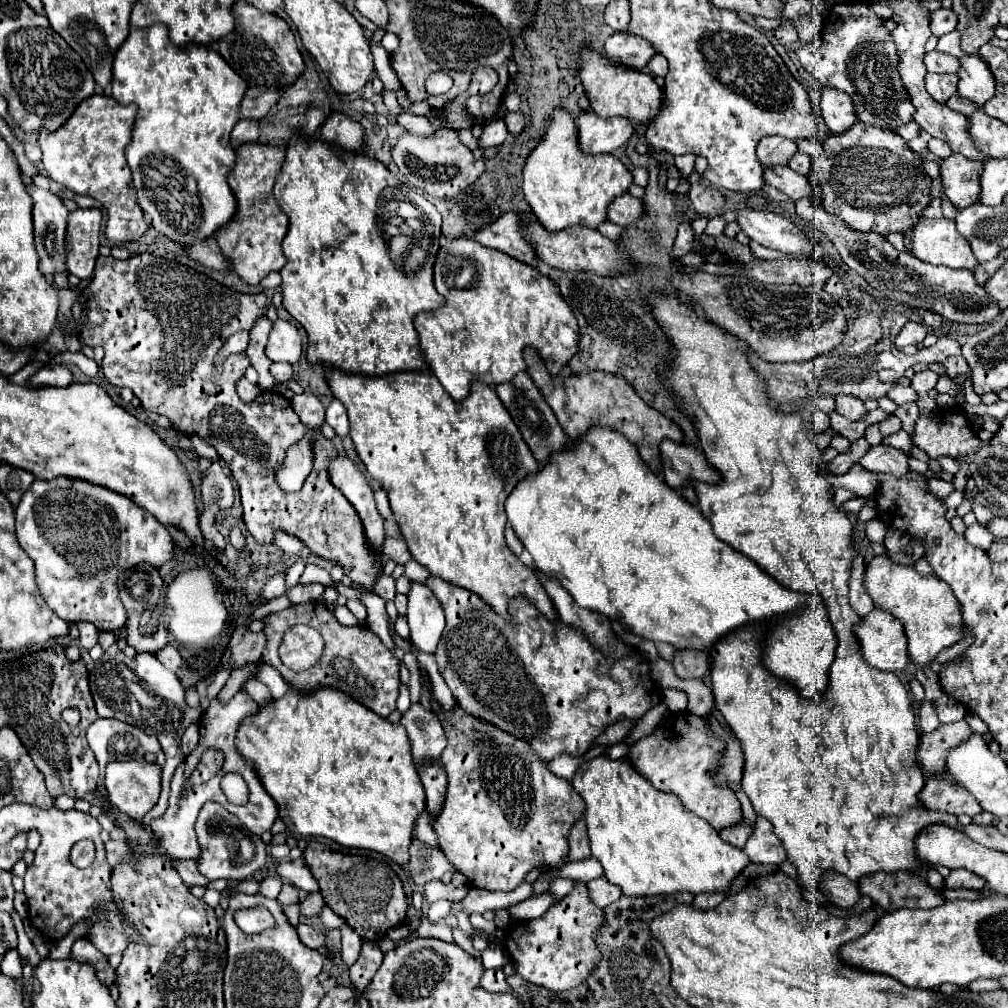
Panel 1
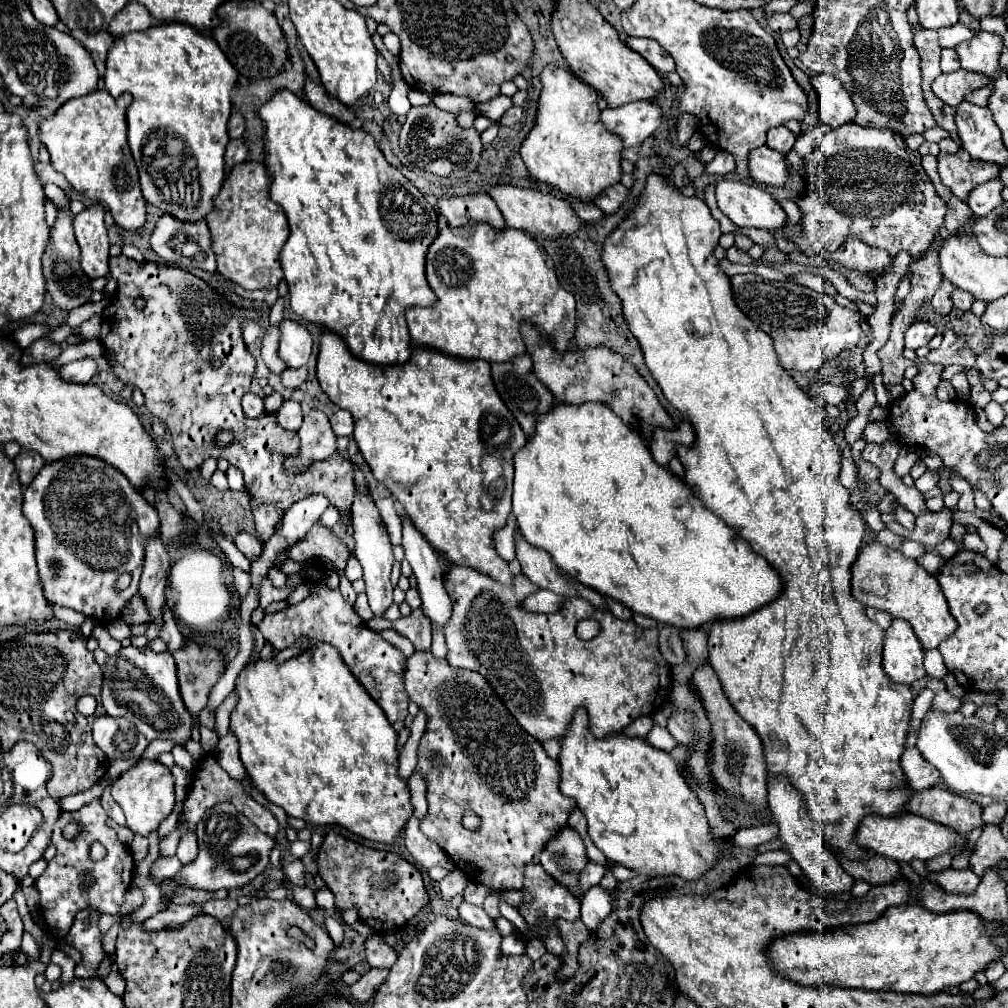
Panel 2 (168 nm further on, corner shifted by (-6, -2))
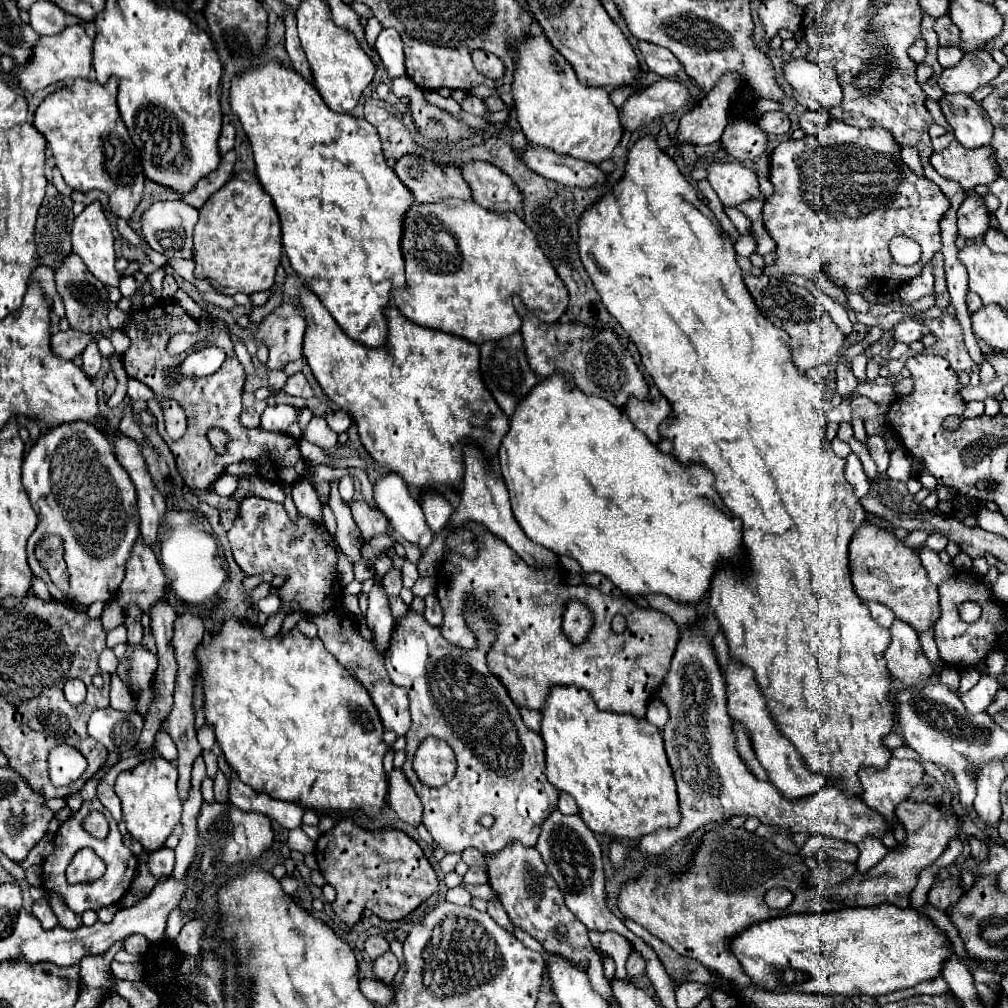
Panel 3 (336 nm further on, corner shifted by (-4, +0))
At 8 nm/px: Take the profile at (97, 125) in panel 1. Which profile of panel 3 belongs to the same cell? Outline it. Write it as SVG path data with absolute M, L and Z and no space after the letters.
M116 77L106 85L88 79L74 81L72 87L62 87L40 103L34 115L34 127L46 137L66 185L82 193L92 189L106 193L110 211L128 221L142 199L144 173L138 151L120 119L116 95Z

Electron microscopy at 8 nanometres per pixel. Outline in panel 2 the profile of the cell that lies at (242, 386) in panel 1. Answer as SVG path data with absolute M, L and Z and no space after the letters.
M246 393L242 397L242 409L244 409L244 415L248 419L256 419L258 415L264 413L264 401L254 393Z

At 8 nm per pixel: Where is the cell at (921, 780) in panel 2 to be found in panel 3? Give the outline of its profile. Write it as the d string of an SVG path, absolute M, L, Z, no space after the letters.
M892 757L888 761L888 767L884 771L872 771L862 769L858 773L860 783L864 787L864 801L872 809L878 809L878 813L894 813L896 805L912 793L914 787L922 783L924 767L922 763L914 759L896 759Z

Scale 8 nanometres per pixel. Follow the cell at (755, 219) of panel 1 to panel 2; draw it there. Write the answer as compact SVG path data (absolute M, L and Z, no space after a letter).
M722 179L716 185L716 199L722 213L738 227L758 227L778 235L786 223L784 209L758 185L740 179Z

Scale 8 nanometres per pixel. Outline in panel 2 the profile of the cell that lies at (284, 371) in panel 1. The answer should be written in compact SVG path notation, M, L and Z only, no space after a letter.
M306 367L286 369L286 371L282 373L282 383L284 383L284 387L288 387L288 389L298 389L298 387L302 387L302 383L306 381L306 377L308 377Z

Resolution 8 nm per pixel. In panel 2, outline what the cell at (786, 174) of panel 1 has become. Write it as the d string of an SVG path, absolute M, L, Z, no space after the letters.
M760 145L756 147L756 151L748 153L748 171L756 183L782 187L788 181L784 155L780 155L778 151L772 151L768 145Z

